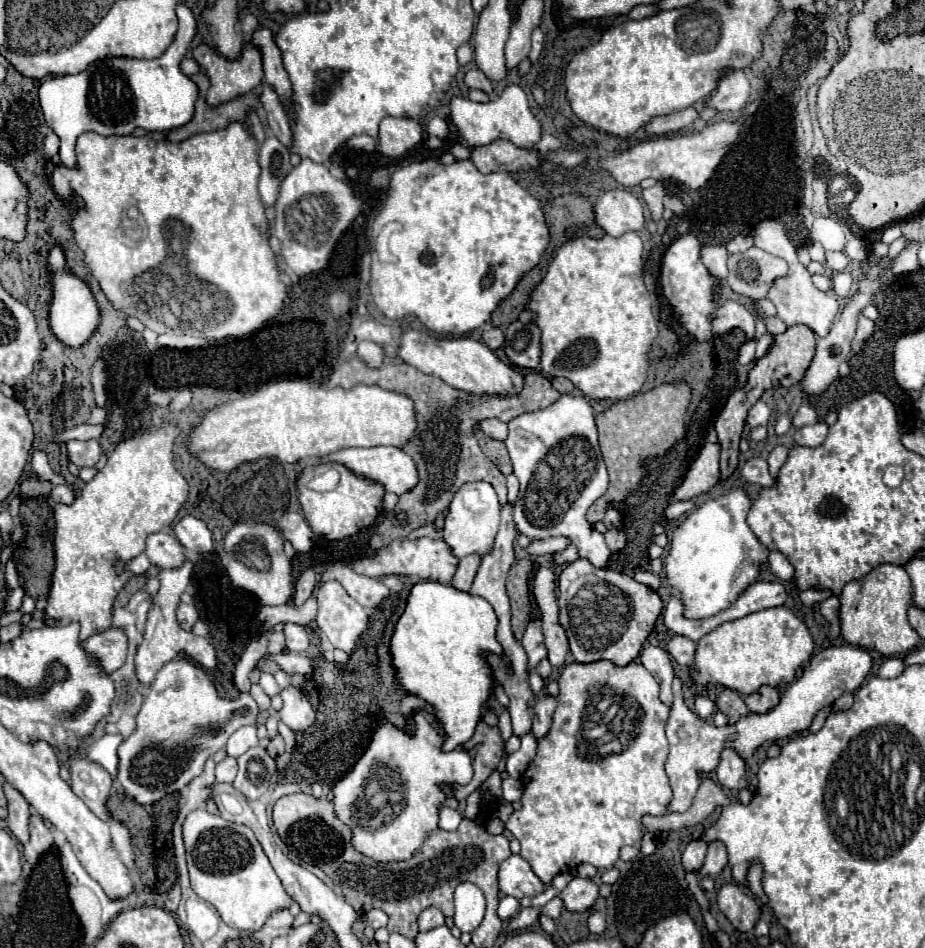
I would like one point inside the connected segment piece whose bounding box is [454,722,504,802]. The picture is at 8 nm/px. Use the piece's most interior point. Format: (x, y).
(486, 747)

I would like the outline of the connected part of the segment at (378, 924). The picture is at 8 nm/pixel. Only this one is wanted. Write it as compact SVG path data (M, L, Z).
M368 910L368 912L362 914L360 918L362 918L364 924L370 924L374 930L386 926L386 922L388 922L388 916L386 916L382 910Z

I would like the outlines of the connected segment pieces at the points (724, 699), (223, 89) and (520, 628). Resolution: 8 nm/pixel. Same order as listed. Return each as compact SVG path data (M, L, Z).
M722 688L718 692L716 706L718 706L718 710L722 710L722 712L726 712L730 716L730 722L736 722L740 716L748 714L748 708L746 708L742 696L738 692L734 692L734 690L728 690L728 688Z
M252 44L244 46L244 52L240 56L240 60L224 60L222 56L218 56L210 46L198 46L194 48L192 52L192 58L198 62L200 70L206 72L206 76L210 78L210 88L206 92L206 104L208 106L218 106L218 104L224 104L224 102L230 102L238 96L244 96L248 94L250 90L258 88L262 78L264 78L264 72L262 72L262 58L260 58L260 52L258 48L254 48Z
M530 558L518 560L506 578L506 592L510 598L510 606L512 606L512 632L514 636L520 640L526 624L530 620L530 586L528 586L528 578L532 574L534 562Z

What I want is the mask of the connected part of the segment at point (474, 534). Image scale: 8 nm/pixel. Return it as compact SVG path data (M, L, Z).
M468 482L456 490L448 514L444 518L444 540L458 558L468 554L484 556L492 550L492 542L500 524L500 504L494 488L488 482Z

